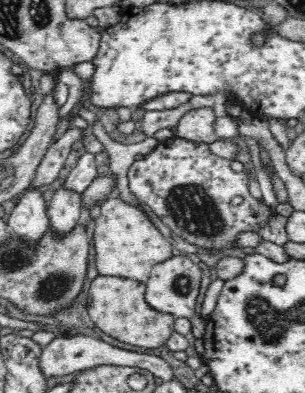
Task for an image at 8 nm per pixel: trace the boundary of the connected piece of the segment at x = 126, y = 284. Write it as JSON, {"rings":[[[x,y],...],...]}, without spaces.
{"rings":[[[99,275],[90,284],[88,312],[96,326],[120,342],[128,342],[142,348],[158,348],[165,344],[174,332],[174,316],[154,310],[145,300],[144,282],[133,278]]]}

